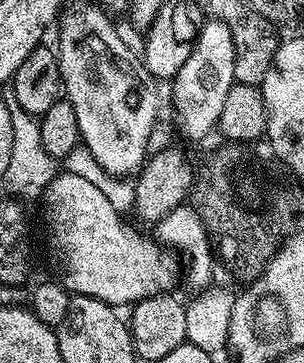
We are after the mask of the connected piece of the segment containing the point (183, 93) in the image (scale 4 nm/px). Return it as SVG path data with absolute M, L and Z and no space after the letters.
M205 19L193 44L187 63L171 78L173 85L173 109L177 112L177 121L181 124L181 133L185 137L205 137L216 130L217 120L223 111L223 102L227 91L231 91L235 75L235 39L231 27L222 21Z

